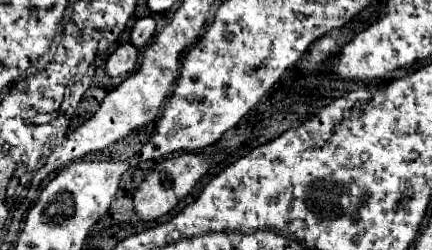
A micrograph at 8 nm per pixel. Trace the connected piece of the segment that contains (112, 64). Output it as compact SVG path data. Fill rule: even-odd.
M126 43L118 47L106 61L106 75L110 77L122 77L134 71L138 59L138 49L132 43Z

